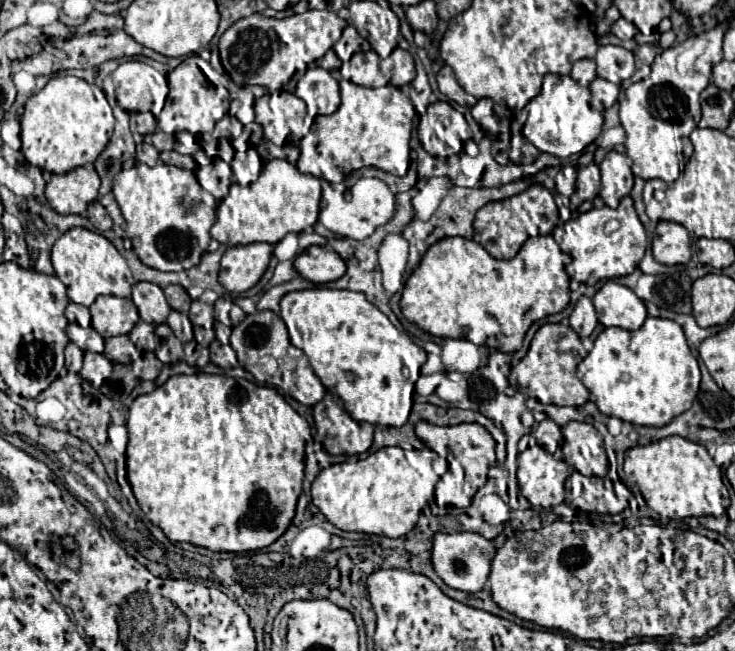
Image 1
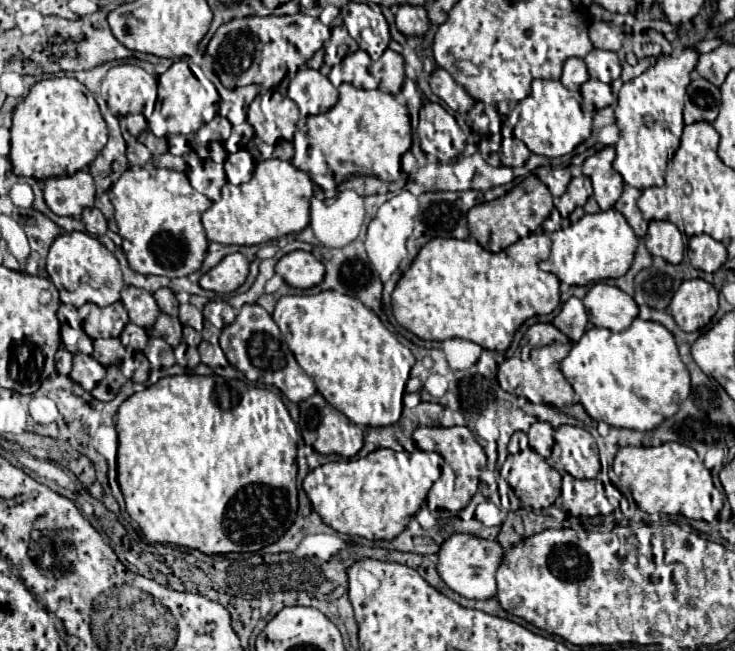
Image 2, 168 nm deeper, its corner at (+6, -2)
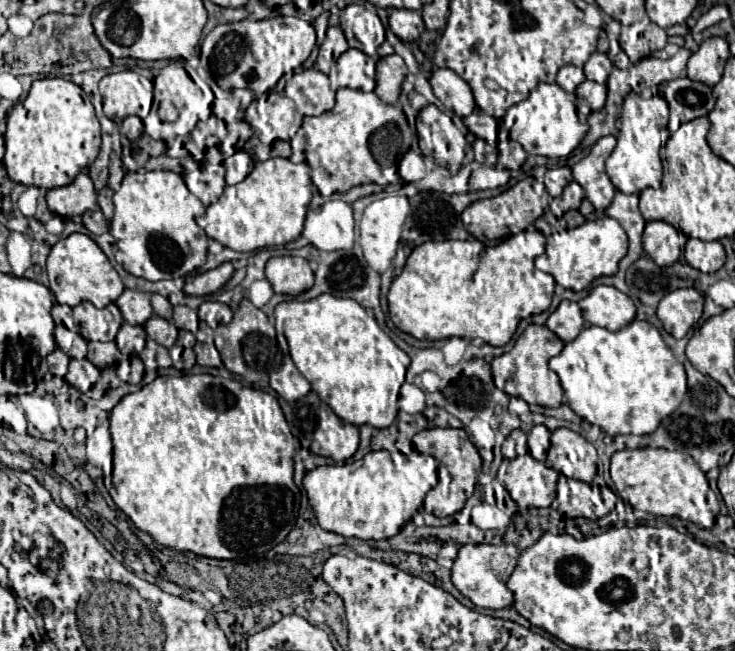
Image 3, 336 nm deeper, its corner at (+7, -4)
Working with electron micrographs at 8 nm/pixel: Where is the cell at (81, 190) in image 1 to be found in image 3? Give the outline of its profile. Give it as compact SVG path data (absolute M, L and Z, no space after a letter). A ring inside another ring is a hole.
M78 174L68 186L48 190L46 200L50 212L60 218L72 218L84 214L86 210L98 210L96 190L86 174Z

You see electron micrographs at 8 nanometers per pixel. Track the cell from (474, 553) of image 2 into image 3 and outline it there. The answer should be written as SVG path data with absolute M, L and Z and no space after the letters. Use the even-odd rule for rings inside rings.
M464 544L458 550L458 556L454 558L450 576L452 584L460 590L462 596L472 600L480 608L506 608L512 604L512 594L506 588L506 578L516 566L518 550L512 544Z

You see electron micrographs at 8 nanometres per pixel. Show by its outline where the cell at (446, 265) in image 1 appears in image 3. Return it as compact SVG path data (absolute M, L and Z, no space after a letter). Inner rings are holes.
M524 230L510 236L498 248L486 248L478 240L444 240L424 242L412 250L406 266L398 278L394 278L388 292L390 320L418 340L446 340L452 336L474 340L480 338L490 346L504 346L510 342L516 326L522 318L530 318L550 308L554 296L554 278L534 266L536 256L544 254L546 238L538 230Z

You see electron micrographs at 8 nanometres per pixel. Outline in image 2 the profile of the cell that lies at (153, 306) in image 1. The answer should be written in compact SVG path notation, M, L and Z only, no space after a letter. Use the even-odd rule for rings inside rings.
M125 286L121 292L121 302L129 312L129 320L137 326L143 326L145 330L153 328L157 316L161 314L159 306L155 304L155 298L147 290L139 290L135 286Z

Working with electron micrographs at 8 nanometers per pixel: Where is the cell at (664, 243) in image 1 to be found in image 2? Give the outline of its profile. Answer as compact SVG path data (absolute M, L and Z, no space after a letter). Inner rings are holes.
M651 222L645 238L645 246L653 256L661 256L669 264L679 264L683 260L685 244L683 236L671 222Z

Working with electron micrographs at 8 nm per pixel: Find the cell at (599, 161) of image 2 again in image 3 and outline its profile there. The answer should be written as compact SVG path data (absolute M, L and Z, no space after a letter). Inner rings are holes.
M604 136L592 146L590 154L582 158L578 164L574 164L572 168L574 180L584 188L586 198L594 204L598 212L606 210L616 194L616 188L604 170L604 162L612 154L614 146L616 146L616 138Z

